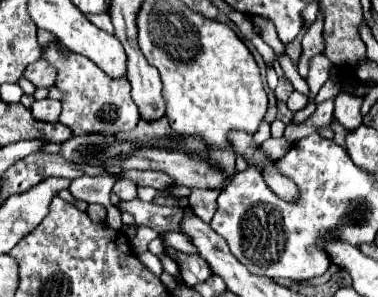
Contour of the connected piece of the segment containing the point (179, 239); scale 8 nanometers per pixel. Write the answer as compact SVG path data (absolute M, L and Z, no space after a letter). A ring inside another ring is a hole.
M174 231L164 233L164 235L162 235L162 241L164 241L168 247L172 247L172 249L176 249L176 251L182 251L182 253L186 253L186 255L196 253L196 249L192 247L192 243L188 243L188 239L184 239L184 235L180 235L180 233L174 233Z

